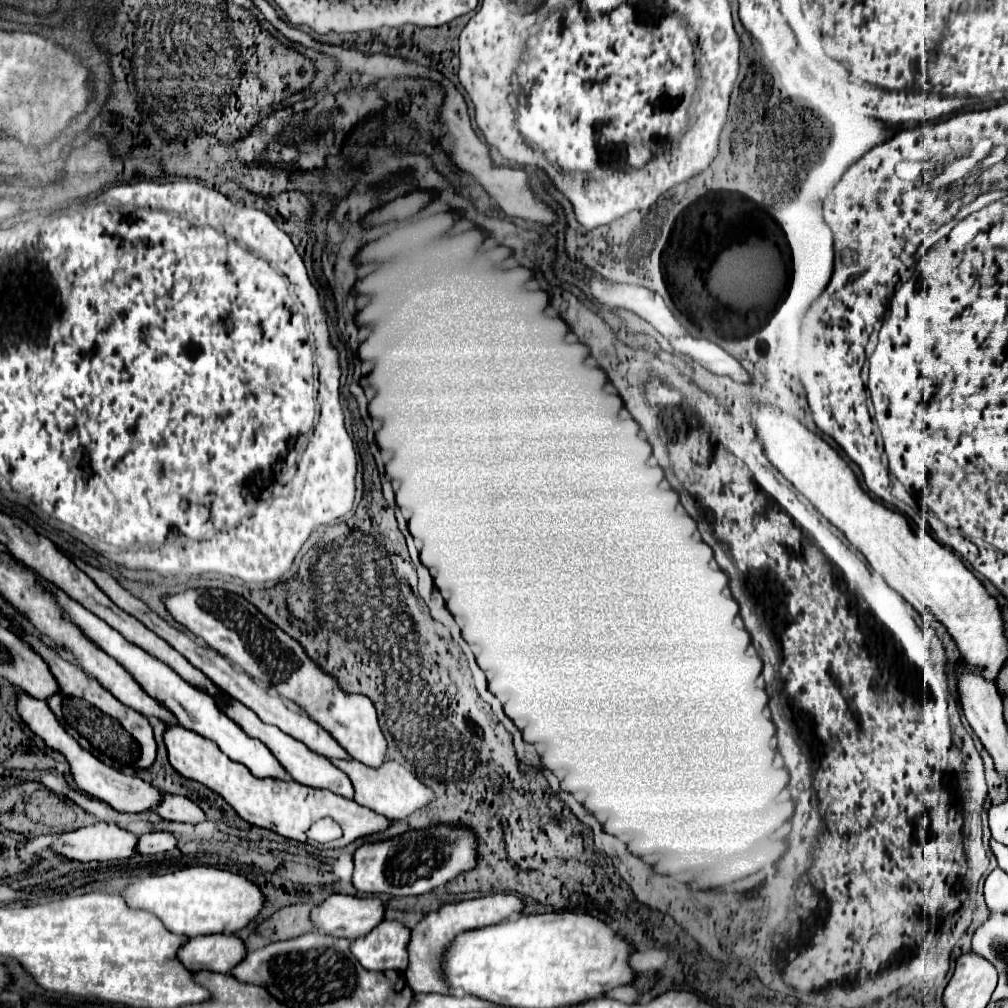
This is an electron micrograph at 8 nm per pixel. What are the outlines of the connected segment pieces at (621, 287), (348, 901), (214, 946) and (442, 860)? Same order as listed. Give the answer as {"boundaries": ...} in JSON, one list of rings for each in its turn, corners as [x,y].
{"boundaries":[[[[590,278],[594,296],[610,306],[610,308],[626,308],[642,316],[646,322],[650,322],[662,336],[686,336],[688,330],[674,318],[670,308],[664,304],[664,300],[642,288],[632,284],[606,284],[596,278]]],[[[332,894],[312,910],[312,922],[322,934],[342,936],[348,940],[362,938],[384,920],[380,898],[356,898]]],[[[212,934],[190,938],[186,946],[180,948],[178,956],[182,964],[192,970],[210,972],[230,972],[242,962],[246,954],[246,944],[234,934]]],[[[430,824],[424,830],[410,830],[402,836],[362,844],[354,854],[354,886],[366,894],[392,894],[392,896],[416,896],[426,894],[438,886],[452,882],[456,876],[470,872],[478,862],[478,840],[470,826],[458,828],[458,824]]]]}

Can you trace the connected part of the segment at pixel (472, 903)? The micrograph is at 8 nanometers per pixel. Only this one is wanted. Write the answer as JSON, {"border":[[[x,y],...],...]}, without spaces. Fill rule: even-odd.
{"border":[[[494,894],[494,896],[484,896],[484,898],[474,898],[474,900],[462,900],[456,904],[448,904],[436,912],[430,912],[414,930],[412,938],[408,944],[410,952],[410,965],[404,973],[405,979],[414,992],[420,990],[430,990],[430,992],[442,992],[450,994],[450,988],[442,984],[442,976],[438,976],[438,952],[458,936],[458,932],[468,932],[468,930],[478,930],[490,924],[500,924],[512,914],[522,914],[524,902],[516,894]]]}

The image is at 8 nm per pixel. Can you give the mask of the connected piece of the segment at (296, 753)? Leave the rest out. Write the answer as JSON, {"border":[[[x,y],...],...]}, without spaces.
{"border":[[[230,698],[230,708],[222,708],[222,712],[226,712],[226,716],[230,716],[230,720],[234,720],[240,728],[244,728],[248,736],[266,744],[266,748],[270,748],[270,752],[274,752],[274,758],[282,764],[282,768],[286,768],[286,772],[292,780],[312,786],[312,788],[326,788],[344,798],[352,798],[352,784],[350,784],[348,776],[342,770],[338,770],[336,766],[332,766],[328,760],[322,760],[322,756],[314,756],[314,752],[310,752],[306,748],[306,744],[302,744],[300,740],[294,740],[290,734],[284,734],[280,728],[264,724],[250,708],[246,708],[244,704],[238,704],[238,700],[234,700],[234,698]]]}

